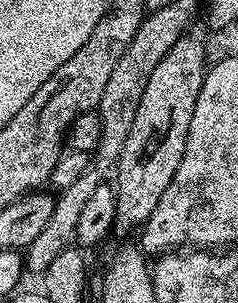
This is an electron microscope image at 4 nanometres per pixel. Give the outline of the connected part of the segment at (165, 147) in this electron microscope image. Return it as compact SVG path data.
M189 26L178 44L162 56L142 91L142 100L138 100L138 113L130 123L126 144L122 144L120 159L114 167L116 220L121 227L131 222L142 224L151 216L154 208L158 208L158 200L162 200L162 192L170 188L170 180L174 180L174 172L178 172L178 164L182 164L194 104L198 104L198 92L206 73L204 57L208 54L208 42L204 39L205 27L201 26Z

